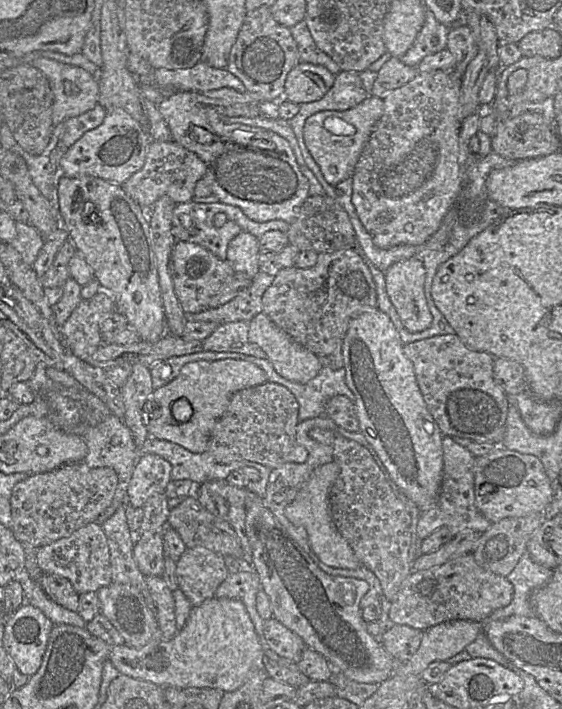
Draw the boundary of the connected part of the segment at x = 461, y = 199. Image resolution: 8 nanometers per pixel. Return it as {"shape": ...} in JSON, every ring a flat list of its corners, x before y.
{"shape":[[480,130,471,137,470,143,471,151,478,153,478,156,482,158,471,168,471,171,468,171,468,178,465,182,462,182,462,188,452,206,456,211,456,219,450,238,442,249,433,252,422,252,420,254,426,271,424,293,427,299,432,298,430,295,432,282,439,267,459,253,474,236,485,230,502,213,503,208,491,200,487,193,486,180,490,172,495,169,511,166,515,162,520,161,509,160,493,152,491,149,491,136,484,134]]}

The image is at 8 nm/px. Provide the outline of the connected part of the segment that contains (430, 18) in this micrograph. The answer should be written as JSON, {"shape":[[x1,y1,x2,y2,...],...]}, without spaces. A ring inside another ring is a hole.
{"shape":[[426,9,424,24,413,45,400,58,401,61,408,66,417,68,424,57,445,50,449,28,439,23,433,13]]}

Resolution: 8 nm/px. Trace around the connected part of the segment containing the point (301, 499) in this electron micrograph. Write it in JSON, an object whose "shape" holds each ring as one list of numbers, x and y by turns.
{"shape":[[335,461,317,467,294,500,286,507,285,516,297,529,306,532,312,551,323,563,334,568,356,569,361,563,337,530,330,513,329,494,339,472,340,467]]}

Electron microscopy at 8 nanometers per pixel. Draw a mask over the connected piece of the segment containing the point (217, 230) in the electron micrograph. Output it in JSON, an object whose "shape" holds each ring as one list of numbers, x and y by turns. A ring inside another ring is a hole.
{"shape":[[190,201,176,204,171,220,171,233,176,240,203,246,221,260,227,260,228,245,242,230,259,238,267,231,287,233,288,229,289,223,284,220,256,222,249,219,239,207,221,202,203,204],[217,213,224,213,228,219,221,227,213,224,213,217]]}

